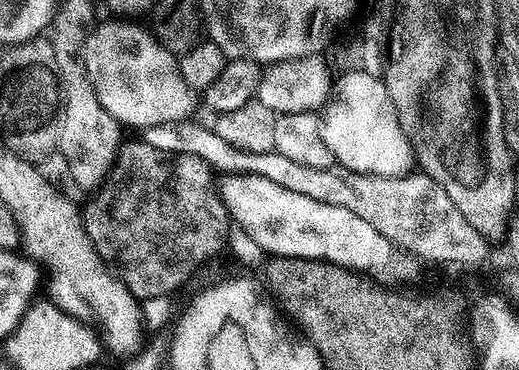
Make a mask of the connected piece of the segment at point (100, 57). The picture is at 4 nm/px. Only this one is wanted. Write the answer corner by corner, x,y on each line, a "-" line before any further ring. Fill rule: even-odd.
113,20
115,22
105,22
102,24
94,25
93,29
90,30
87,40
85,41
85,47
83,48
82,56
85,57
85,67
89,73
89,79
91,84
95,88
95,92
99,96
99,104
103,106
117,122
121,123
124,127
129,126
135,128
135,130
142,130
147,127
153,127
155,124
167,124
186,121
192,117
193,110
193,98
195,98
194,91
189,89
189,85
183,80
181,75
181,68
178,59
173,53
167,48
163,48
157,43
156,38
153,37
152,33
144,25
136,26
137,22
133,20

